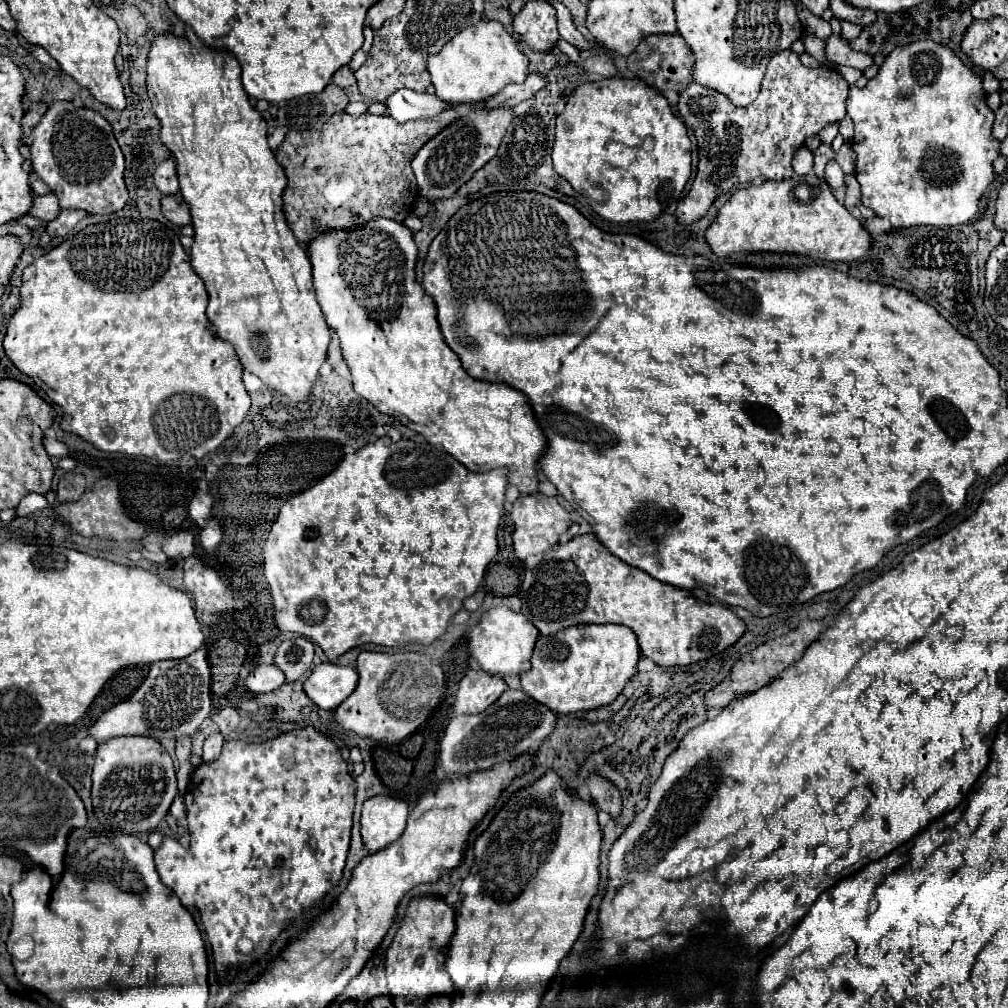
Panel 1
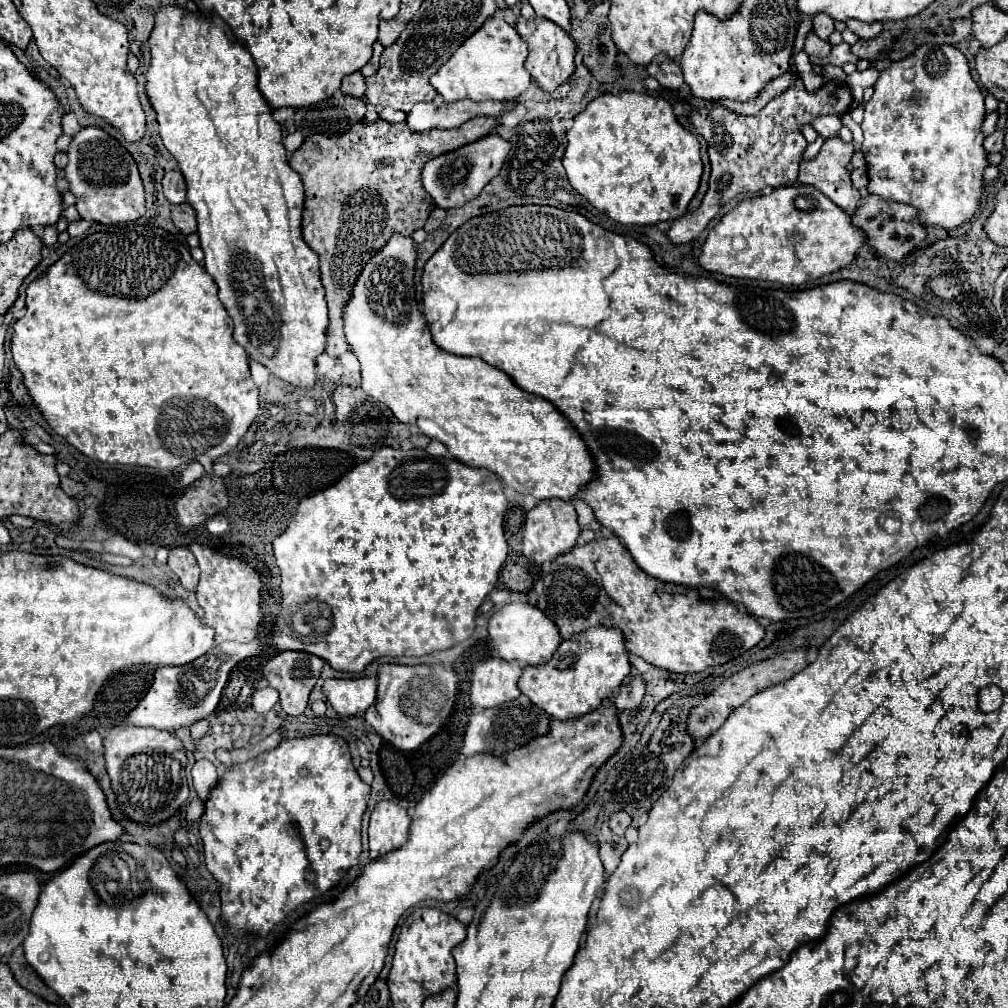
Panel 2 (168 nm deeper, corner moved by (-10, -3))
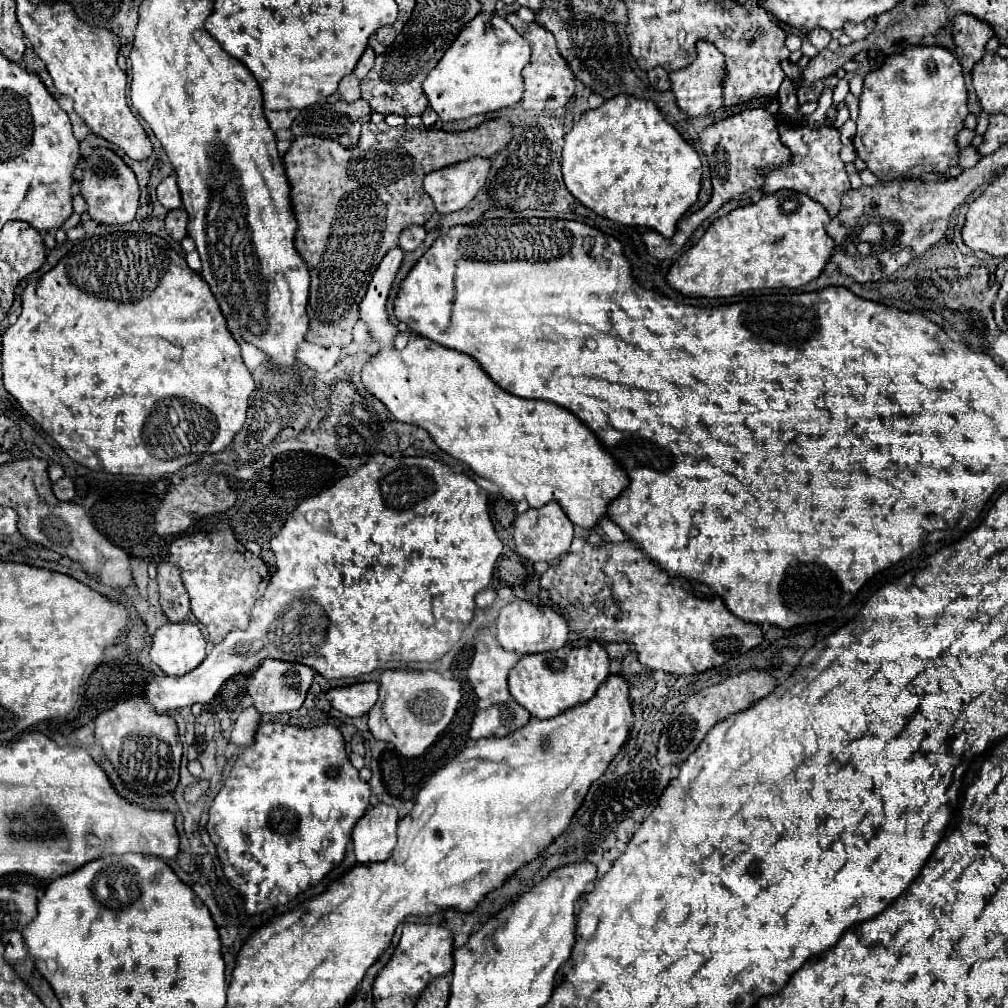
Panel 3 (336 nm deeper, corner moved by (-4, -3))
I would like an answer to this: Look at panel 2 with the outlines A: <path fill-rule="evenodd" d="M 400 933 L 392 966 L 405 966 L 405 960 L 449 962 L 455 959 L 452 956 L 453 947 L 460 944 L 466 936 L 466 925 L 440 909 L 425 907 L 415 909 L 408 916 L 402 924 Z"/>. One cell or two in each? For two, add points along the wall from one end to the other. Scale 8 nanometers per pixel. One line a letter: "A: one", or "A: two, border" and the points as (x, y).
A: one

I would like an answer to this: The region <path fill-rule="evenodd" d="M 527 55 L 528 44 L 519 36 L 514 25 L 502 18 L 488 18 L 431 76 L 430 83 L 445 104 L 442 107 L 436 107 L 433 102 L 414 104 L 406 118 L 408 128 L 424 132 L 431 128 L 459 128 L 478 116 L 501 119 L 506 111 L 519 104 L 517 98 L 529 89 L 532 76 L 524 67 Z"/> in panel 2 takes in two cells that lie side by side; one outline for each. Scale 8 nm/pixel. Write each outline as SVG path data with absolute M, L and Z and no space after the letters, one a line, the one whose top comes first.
M491 17L459 46L435 75L431 76L430 83L445 104L461 100L476 103L516 101L529 89L532 80L532 76L524 67L527 55L528 44L519 36L514 25L502 18Z
M461 100L454 103L436 107L434 103L414 104L407 115L406 124L414 132L424 132L431 128L452 129L462 127L469 120L478 116L501 117L504 113L519 104L516 101L499 103L486 101L476 103L469 100Z

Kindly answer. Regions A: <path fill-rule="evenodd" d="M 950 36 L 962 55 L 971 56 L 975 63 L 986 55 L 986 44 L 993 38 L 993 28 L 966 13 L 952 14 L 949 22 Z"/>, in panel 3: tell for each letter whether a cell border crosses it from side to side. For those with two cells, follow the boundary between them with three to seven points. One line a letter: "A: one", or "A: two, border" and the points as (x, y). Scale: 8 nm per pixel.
A: one

